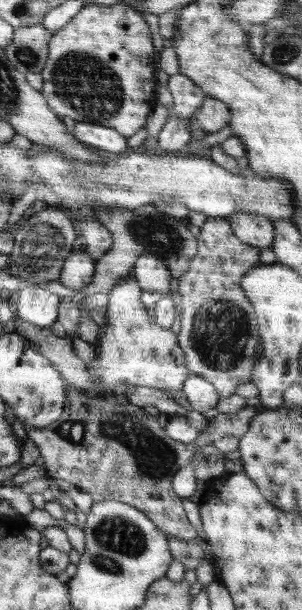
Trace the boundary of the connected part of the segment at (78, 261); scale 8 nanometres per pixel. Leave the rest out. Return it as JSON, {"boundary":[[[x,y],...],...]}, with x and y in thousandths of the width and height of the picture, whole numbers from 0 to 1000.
{"boundary":[[[245,410],[209,431],[192,461],[238,475],[268,475],[311,456],[321,430],[281,410]]]}

